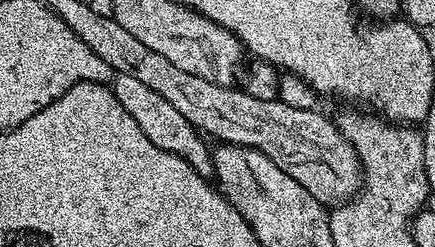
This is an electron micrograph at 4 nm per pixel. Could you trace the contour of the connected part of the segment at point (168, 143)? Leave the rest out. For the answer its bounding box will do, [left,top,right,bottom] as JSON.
[112,74,213,177]

